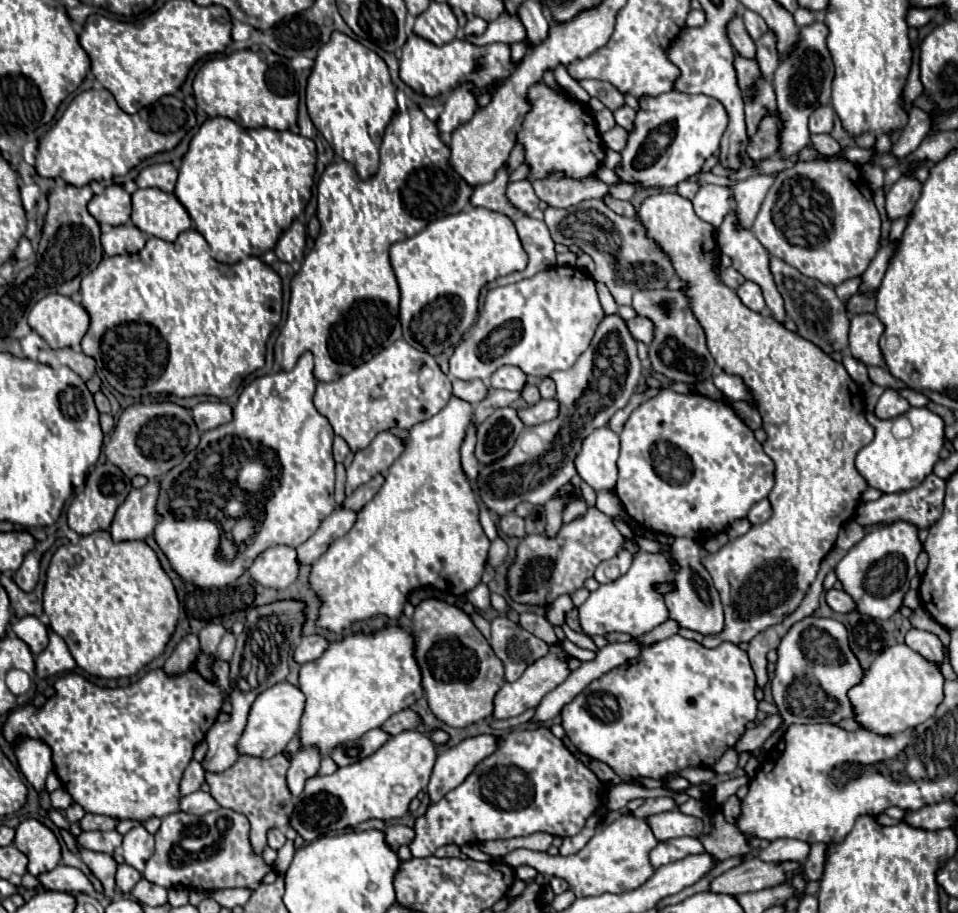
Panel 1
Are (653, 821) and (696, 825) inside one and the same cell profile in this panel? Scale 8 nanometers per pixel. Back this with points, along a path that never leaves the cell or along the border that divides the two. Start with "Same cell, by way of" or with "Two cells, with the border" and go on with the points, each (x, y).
Same cell, by way of (658, 821)

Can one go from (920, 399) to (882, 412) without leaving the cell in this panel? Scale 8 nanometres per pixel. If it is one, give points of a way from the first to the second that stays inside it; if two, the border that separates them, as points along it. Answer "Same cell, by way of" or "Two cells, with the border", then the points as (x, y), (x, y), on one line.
Two cells, with the border (896, 389), (896, 392), (899, 392), (903, 397), (906, 397), (906, 400), (908, 400), (908, 402), (911, 404), (911, 407)

